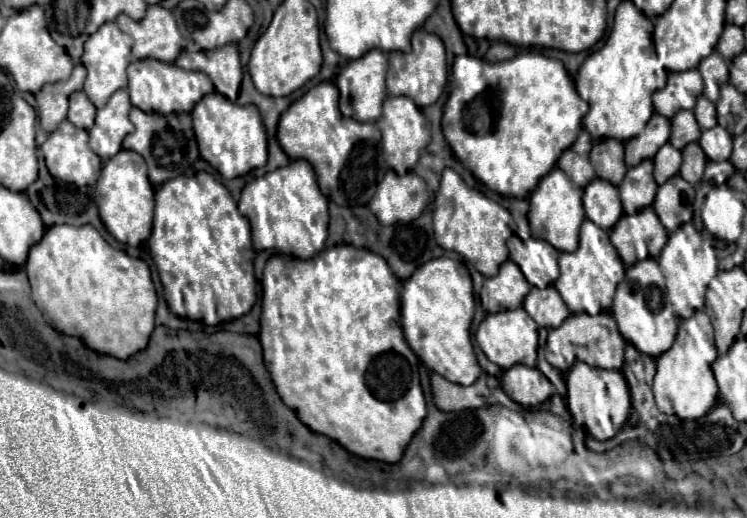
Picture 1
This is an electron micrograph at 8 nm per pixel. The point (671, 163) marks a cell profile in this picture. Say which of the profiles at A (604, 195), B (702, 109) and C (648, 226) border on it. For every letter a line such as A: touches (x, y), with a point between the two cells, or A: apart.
A: apart
B: apart
C: apart

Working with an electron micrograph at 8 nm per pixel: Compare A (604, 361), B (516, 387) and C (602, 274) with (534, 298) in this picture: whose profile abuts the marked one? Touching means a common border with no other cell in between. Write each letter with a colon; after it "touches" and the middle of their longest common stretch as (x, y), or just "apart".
A: touches (562, 322)
B: apart
C: touches (562, 300)

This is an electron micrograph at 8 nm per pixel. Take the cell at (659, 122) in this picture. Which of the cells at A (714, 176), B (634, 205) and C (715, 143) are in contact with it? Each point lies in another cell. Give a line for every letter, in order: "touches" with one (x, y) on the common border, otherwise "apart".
A: apart
B: touches (640, 162)
C: apart

